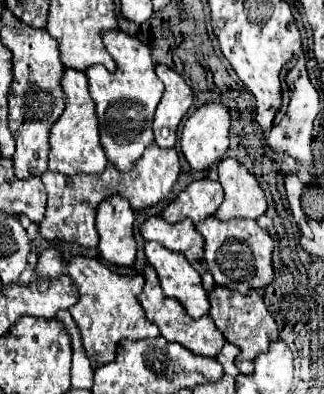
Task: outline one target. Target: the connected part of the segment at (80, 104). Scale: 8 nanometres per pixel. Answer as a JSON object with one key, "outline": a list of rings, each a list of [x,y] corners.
{"outline":[[[66,69],[62,77],[62,89],[66,93],[66,109],[52,125],[50,131],[50,159],[48,159],[48,169],[58,171],[66,177],[76,175],[76,173],[102,173],[106,167],[106,155],[100,145],[100,135],[98,135],[98,119],[96,119],[96,109],[94,101],[88,93],[88,81],[82,71],[76,69]]]}

